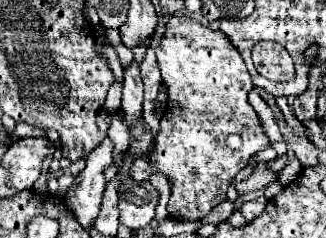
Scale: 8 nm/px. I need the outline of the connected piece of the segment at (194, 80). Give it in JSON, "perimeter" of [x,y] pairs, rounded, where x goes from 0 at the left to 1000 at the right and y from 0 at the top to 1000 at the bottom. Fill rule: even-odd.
{"perimeter":[[[521,67],[509,101],[509,134],[479,202],[485,286],[497,311],[497,345],[515,370],[515,424],[491,500],[491,592],[454,655],[423,655],[399,689],[399,739],[411,756],[454,756],[466,731],[491,723],[521,756],[528,815],[515,849],[521,908],[540,924],[607,933],[626,916],[656,866],[693,840],[699,765],[761,689],[761,664],[804,622],[816,622],[822,580],[791,521],[791,487],[761,429],[761,387],[779,370],[773,328],[748,277],[736,218],[693,168],[681,126],[650,126],[583,67]],[[706,563],[730,563],[742,580],[742,613],[730,630],[699,622],[693,580]]]}

